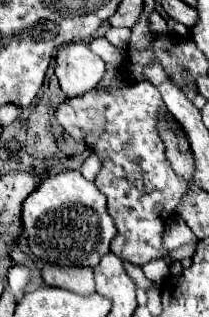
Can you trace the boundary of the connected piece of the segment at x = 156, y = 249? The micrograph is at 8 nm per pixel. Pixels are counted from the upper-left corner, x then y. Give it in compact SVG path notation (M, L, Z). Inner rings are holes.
M149 81L113 89L93 89L83 97L65 99L55 107L57 123L75 141L91 145L93 153L103 161L95 185L107 197L109 215L117 227L111 253L139 267L167 255L163 247L163 223L175 215L187 191L187 179L181 179L173 171L159 137L157 125L165 111L167 107L157 87Z

